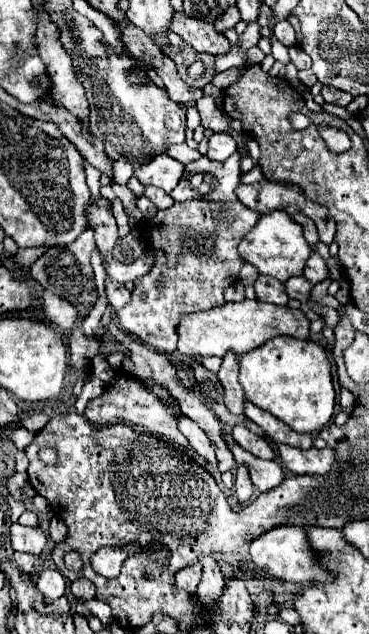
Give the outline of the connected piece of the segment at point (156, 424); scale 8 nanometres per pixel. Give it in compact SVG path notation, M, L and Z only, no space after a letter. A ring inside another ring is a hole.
M119 376L113 384L105 386L105 392L99 398L95 398L95 400L91 400L87 404L85 418L89 422L101 424L101 426L121 422L121 424L131 426L137 432L149 432L149 434L153 434L153 436L157 436L157 438L161 438L165 442L173 442L173 444L189 450L189 442L177 430L177 418L171 414L169 406L165 406L155 394L147 392L139 382L123 378L123 376Z

